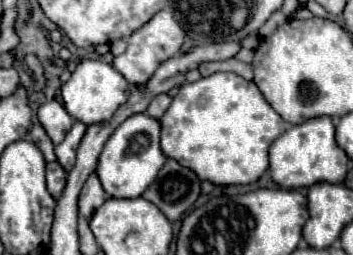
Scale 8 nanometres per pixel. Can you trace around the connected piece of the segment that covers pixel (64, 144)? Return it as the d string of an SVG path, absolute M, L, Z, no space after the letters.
M75 121L73 127L71 127L71 131L67 133L67 137L55 147L57 161L61 163L61 167L63 167L65 171L71 171L71 167L75 165L75 153L77 153L75 149L79 147L79 143L81 143L85 131L87 131L87 125Z

